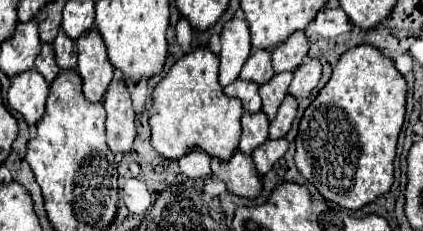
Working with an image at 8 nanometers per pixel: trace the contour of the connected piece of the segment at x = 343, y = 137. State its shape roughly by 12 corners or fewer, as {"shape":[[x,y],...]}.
{"shape":[[346,50],[304,110],[296,168],[358,210],[394,182],[406,80]]}

